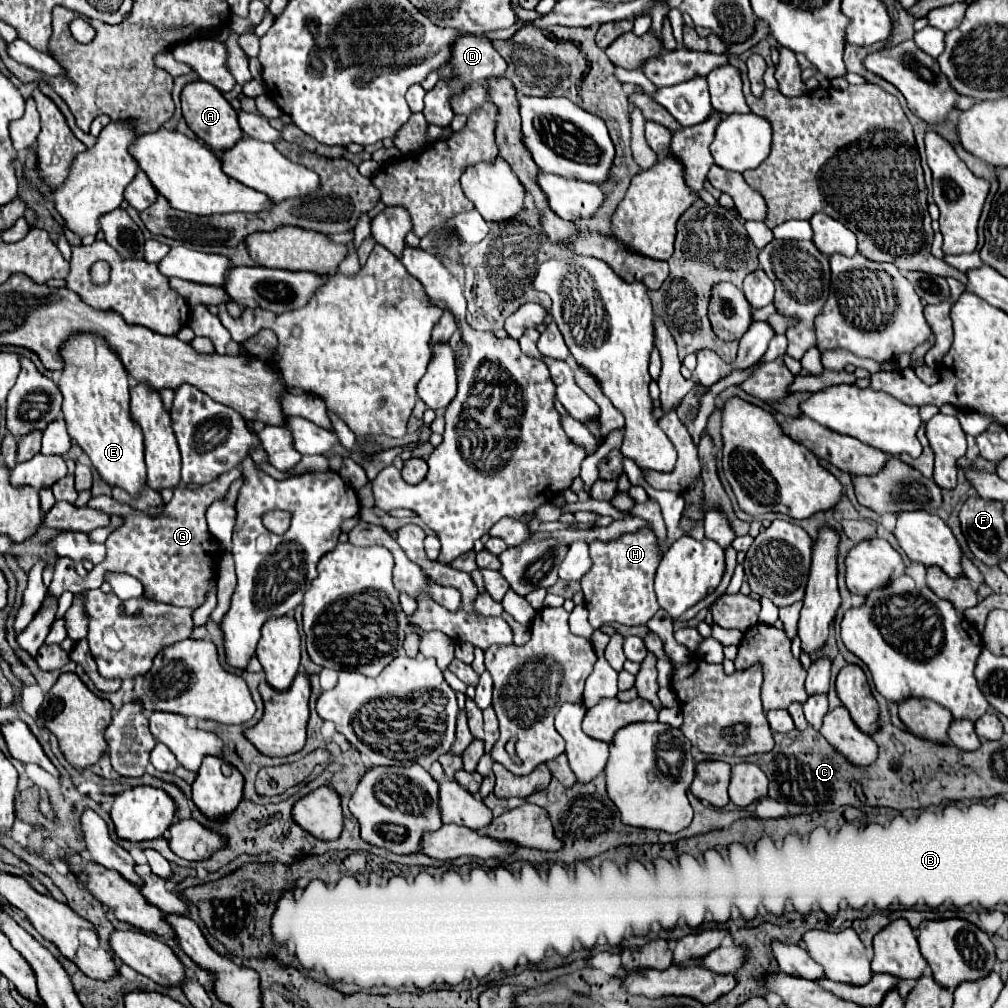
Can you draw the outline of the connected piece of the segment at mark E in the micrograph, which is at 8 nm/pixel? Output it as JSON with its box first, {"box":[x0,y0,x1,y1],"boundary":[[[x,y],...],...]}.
{"box":[58,334,146,498],"boundary":[[[94,334],[70,338],[60,352],[66,366],[58,386],[64,396],[62,412],[70,438],[88,454],[106,484],[126,490],[132,498],[140,498],[146,488],[144,438],[130,412],[128,372],[114,350]]]}

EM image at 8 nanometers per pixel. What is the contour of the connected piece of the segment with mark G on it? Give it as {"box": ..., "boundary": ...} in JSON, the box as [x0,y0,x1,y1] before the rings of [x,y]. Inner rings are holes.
{"box":[50,468,242,606],"boundary":[[[240,468],[228,470],[214,482],[196,486],[196,488],[176,488],[172,500],[166,504],[166,510],[162,512],[162,518],[150,518],[148,514],[132,510],[128,504],[120,504],[110,496],[96,496],[90,498],[88,506],[98,508],[106,514],[116,514],[124,522],[120,528],[116,528],[108,540],[106,540],[106,558],[104,562],[96,564],[94,570],[82,578],[74,568],[74,561],[68,557],[59,557],[54,570],[54,580],[50,584],[50,592],[54,596],[60,596],[64,590],[70,590],[72,594],[98,589],[105,582],[106,570],[112,572],[126,572],[136,576],[144,584],[144,592],[150,594],[150,598],[158,602],[166,602],[172,606],[200,606],[204,602],[204,596],[208,592],[208,580],[214,576],[216,558],[220,554],[218,544],[214,544],[208,538],[208,526],[204,512],[206,508],[222,498],[228,490],[228,486],[242,476]]]}

